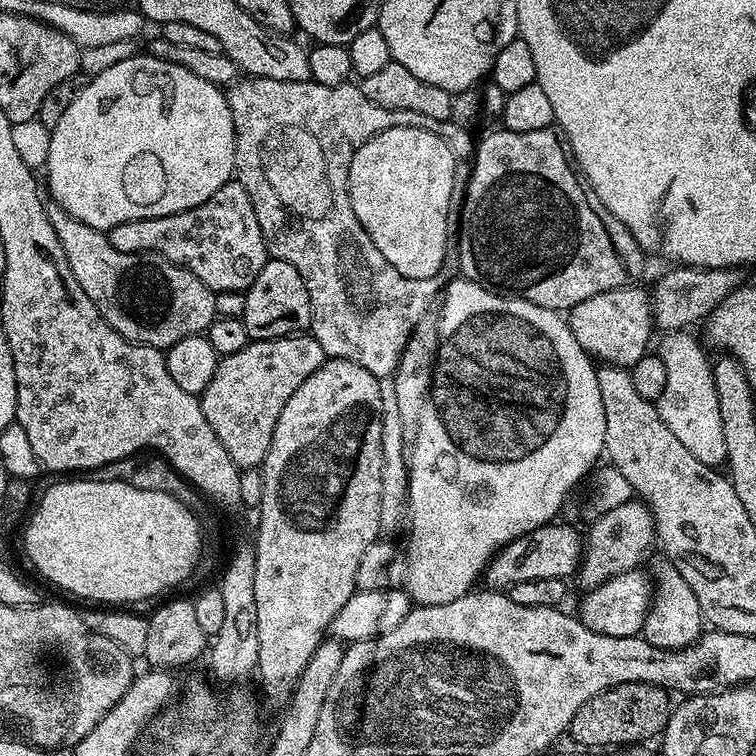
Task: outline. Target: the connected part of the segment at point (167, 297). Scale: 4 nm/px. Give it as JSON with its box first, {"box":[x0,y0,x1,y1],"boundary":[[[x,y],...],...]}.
{"box":[47,203,217,350],"boundary":[[[49,203],[47,210],[78,286],[82,286],[86,298],[94,302],[106,323],[131,344],[167,350],[184,338],[207,333],[217,319],[212,289],[190,270],[179,268],[158,255],[122,254],[110,246],[105,233],[78,222],[59,204]]]}

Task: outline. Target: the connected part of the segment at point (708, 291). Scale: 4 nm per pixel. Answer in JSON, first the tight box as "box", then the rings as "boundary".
{"box":[650,266,742,333],"boundary":[[[683,266],[673,267],[673,272],[668,272],[656,285],[651,285],[650,295],[652,297],[652,319],[657,329],[662,328],[665,333],[679,332],[681,330],[691,329],[691,324],[699,325],[707,321],[709,314],[716,309],[727,296],[741,287],[742,275],[738,268],[685,268]]]}

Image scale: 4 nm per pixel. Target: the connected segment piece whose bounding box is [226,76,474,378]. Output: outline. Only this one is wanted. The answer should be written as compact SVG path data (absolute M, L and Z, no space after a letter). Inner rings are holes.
M258 76L237 79L227 89L226 95L240 151L236 157L235 179L250 198L269 257L290 262L290 266L294 266L306 282L312 311L310 334L318 346L322 346L325 357L349 360L370 370L370 374L391 377L400 365L412 332L433 307L448 281L457 275L460 250L459 247L449 246L440 272L428 280L403 277L390 262L384 260L374 247L366 243L364 228L352 213L348 193L352 153L391 127L417 127L418 130L432 131L438 138L444 139L453 152L456 159L453 190L460 194L467 188L468 178L472 175L474 140L467 136L468 132L463 127L453 122L425 120L422 114L413 112L382 110L367 100L360 87L352 82L335 88L322 86L313 80L278 82L274 78ZM268 144L284 144L284 152L280 148L267 152Z

